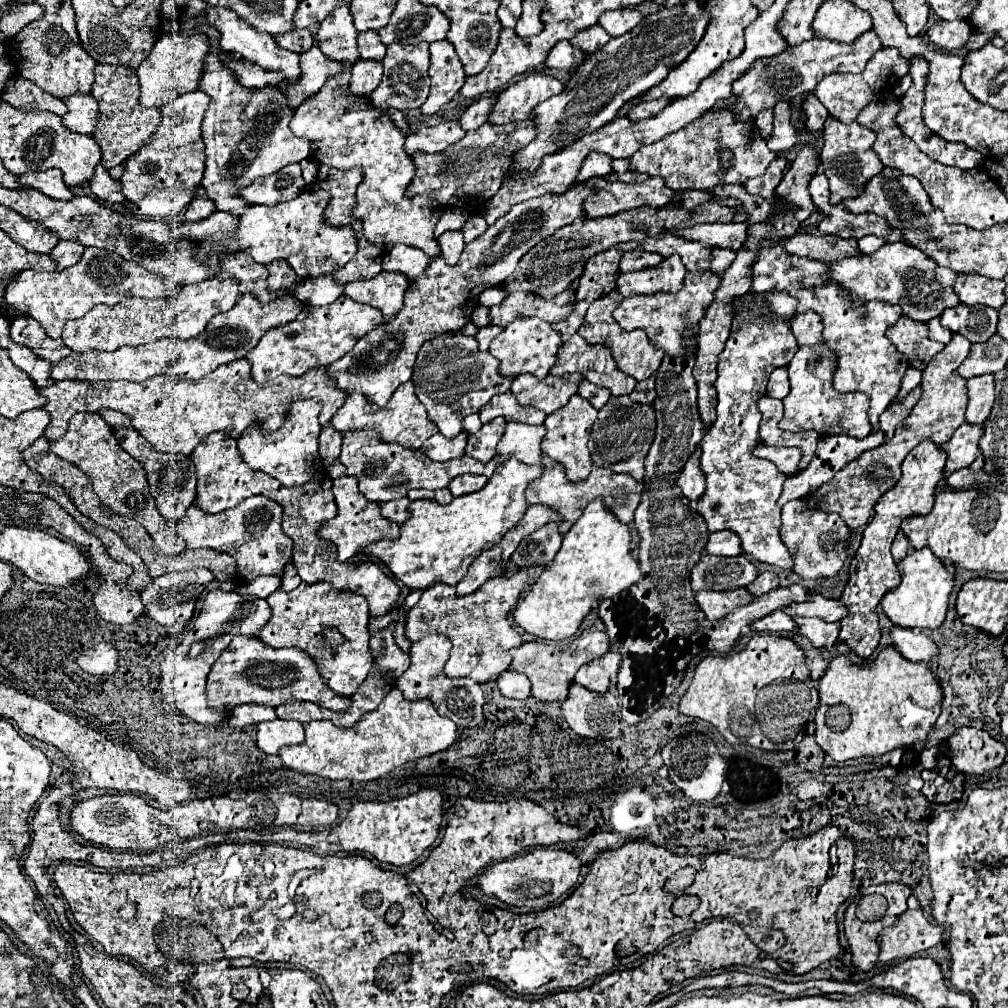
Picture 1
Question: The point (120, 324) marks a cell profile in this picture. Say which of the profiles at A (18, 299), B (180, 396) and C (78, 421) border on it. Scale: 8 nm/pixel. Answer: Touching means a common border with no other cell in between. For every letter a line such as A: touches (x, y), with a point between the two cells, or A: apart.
A: touches (117, 303)
B: apart
C: apart

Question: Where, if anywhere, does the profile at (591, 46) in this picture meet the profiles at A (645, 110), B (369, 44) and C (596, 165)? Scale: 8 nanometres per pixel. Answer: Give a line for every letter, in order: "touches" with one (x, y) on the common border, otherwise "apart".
A: apart
B: apart
C: apart

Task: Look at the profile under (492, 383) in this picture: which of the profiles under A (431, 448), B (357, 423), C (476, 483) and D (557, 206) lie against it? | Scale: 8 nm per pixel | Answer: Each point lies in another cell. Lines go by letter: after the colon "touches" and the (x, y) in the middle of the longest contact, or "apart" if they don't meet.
A: touches (450, 438)
B: touches (424, 406)
C: apart
D: touches (421, 347)

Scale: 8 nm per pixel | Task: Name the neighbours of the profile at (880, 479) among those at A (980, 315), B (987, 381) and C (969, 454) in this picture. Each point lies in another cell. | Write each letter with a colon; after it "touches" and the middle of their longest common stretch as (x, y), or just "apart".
A: touches (964, 337)
B: touches (967, 399)
C: touches (953, 433)

